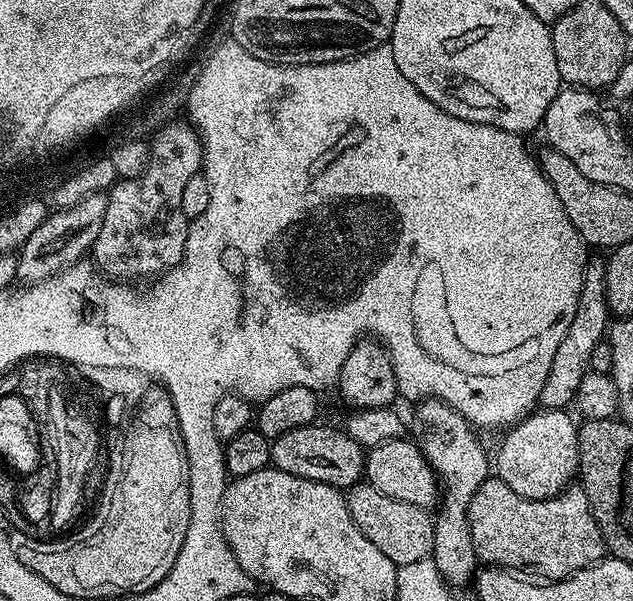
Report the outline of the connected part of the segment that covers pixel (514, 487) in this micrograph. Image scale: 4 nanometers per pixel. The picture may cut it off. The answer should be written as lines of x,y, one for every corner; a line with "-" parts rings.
541,409
540,411
530,412
522,417
508,430
509,433
501,441
501,446
497,449
497,457
495,453
495,473
501,478
503,483
507,483
507,487
511,487
511,491
515,491
515,495
523,495
523,499
547,499
553,497
557,493
561,493
565,489
570,488
569,481
578,476
577,468
577,430
578,426
573,425
573,421
568,417
568,412
560,409

